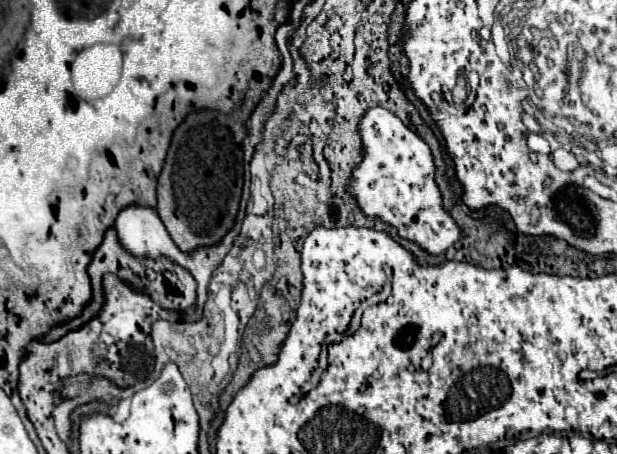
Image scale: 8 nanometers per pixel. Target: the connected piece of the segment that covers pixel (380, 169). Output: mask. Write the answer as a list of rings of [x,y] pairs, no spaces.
[[[374,106],[364,112],[364,116],[358,122],[358,134],[362,140],[364,154],[362,160],[352,168],[350,186],[348,186],[348,194],[356,200],[358,208],[366,216],[378,218],[394,226],[402,238],[416,242],[422,250],[426,250],[432,256],[438,256],[446,252],[452,244],[456,244],[462,232],[454,224],[452,216],[442,208],[442,196],[434,182],[434,162],[428,144],[420,136],[416,136],[408,126],[404,126],[400,118],[396,118],[392,112],[388,112],[382,106]]]

